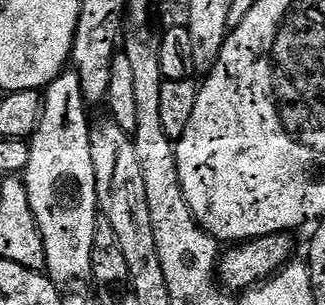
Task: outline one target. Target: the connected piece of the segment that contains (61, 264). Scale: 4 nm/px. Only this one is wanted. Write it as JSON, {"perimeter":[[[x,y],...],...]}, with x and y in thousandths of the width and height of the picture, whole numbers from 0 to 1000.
{"perimeter":[[[200,230],[129,305],[132,367],[120,377],[120,410],[89,469],[89,544],[65,570],[65,587],[89,636],[89,675],[102,675],[102,715],[138,807],[142,902],[172,938],[231,931],[268,918],[286,872],[286,807],[292,803],[292,721],[311,705],[298,649],[298,570],[286,557],[286,492],[280,489],[283,397],[268,397],[274,344],[249,308],[249,269],[228,230]]]}

